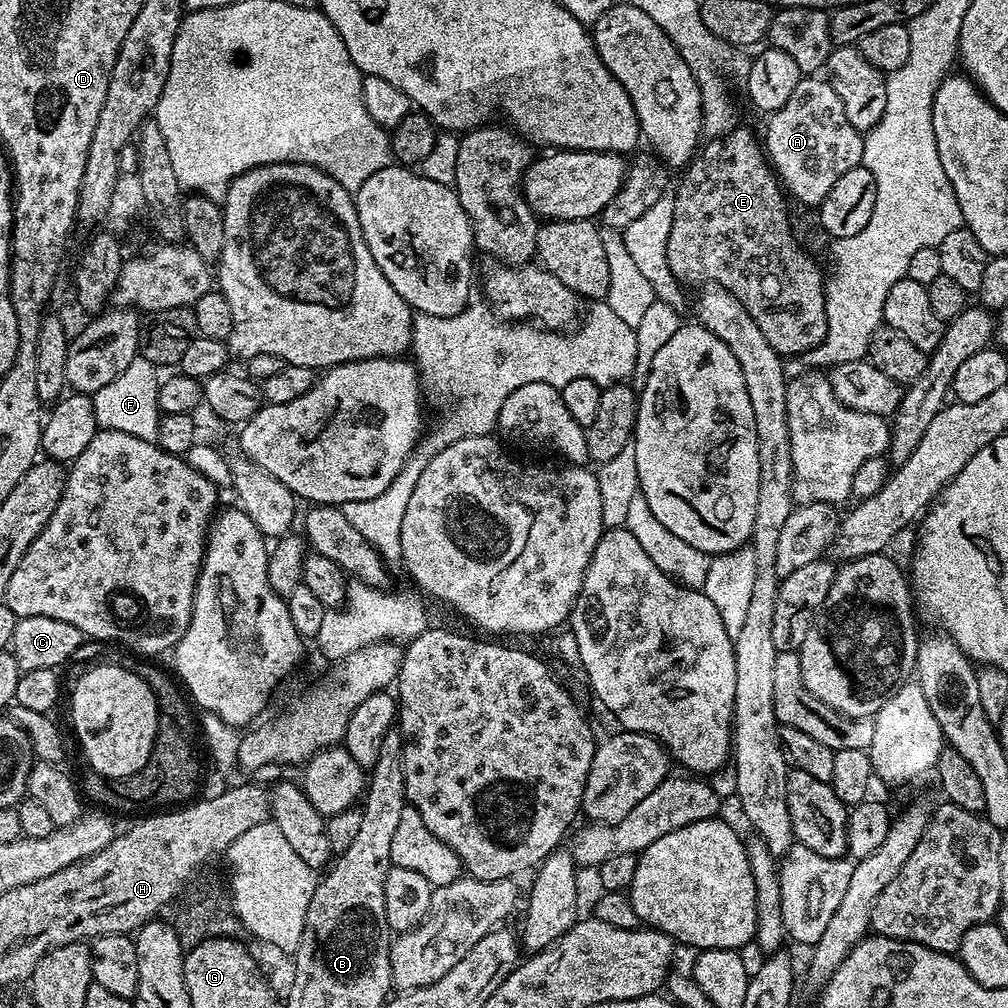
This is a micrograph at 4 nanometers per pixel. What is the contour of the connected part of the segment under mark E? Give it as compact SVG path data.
M737 126L730 131L727 131L726 136L722 136L710 143L708 141L703 145L699 154L693 159L692 163L685 167L684 175L675 192L672 194L674 202L674 221L671 226L669 241L667 242L667 262L670 265L671 273L677 278L680 283L688 286L688 284L704 284L702 286L713 286L726 289L728 293L734 294L746 308L746 312L750 314L754 322L758 325L758 330L766 337L766 342L774 347L776 353L782 358L799 357L800 354L806 353L811 349L816 348L825 340L828 333L826 326L825 302L826 282L824 274L821 274L819 266L815 260L805 252L792 228L790 214L788 212L787 197L783 187L779 181L779 177L775 173L769 162L766 152L759 140L759 137L748 128Z

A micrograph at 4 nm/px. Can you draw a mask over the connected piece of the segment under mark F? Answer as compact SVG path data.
M137 354L134 362L130 362L130 366L114 378L114 382L106 382L106 386L97 388L92 400L99 427L122 430L122 434L134 434L134 438L155 441L162 415L158 406L158 390L162 380L159 375L156 377L156 372L157 365Z

